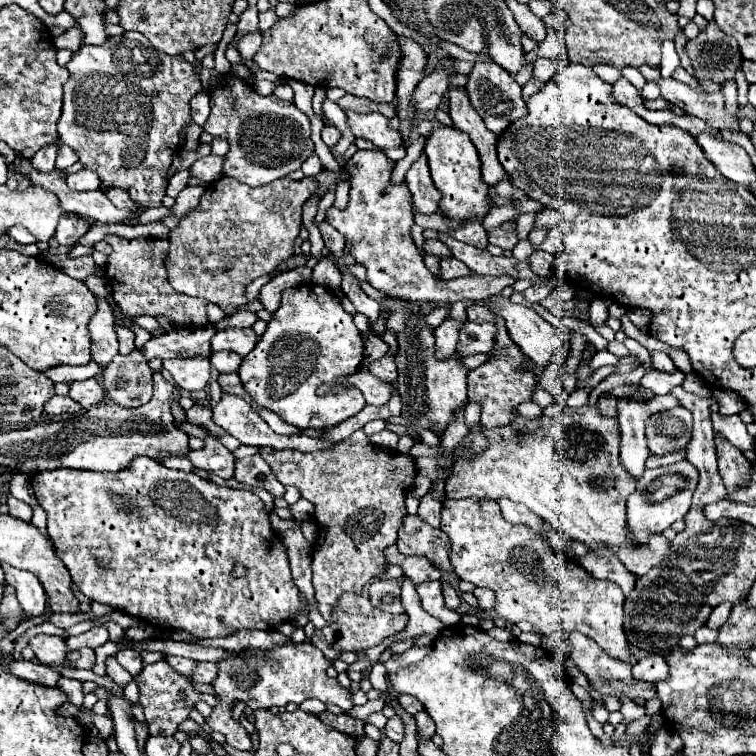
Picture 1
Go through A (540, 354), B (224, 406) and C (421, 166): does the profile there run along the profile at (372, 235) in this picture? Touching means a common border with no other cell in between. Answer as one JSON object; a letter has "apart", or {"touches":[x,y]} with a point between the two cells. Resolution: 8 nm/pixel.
{"A":{"touches":[492,296]},"B":"apart","C":{"touches":[409,191]}}

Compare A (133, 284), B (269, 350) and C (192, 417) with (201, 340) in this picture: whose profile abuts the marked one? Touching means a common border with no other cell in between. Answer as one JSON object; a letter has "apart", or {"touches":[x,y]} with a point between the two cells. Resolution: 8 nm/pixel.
{"A":{"touches":[193,327]},"B":"apart","C":"apart"}

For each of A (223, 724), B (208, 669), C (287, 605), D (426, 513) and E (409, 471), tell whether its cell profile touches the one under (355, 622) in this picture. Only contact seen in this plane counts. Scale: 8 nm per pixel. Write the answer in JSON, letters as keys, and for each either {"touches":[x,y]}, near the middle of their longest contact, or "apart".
{"A":{"touches":[321,651]},"B":"apart","C":"apart","D":"apart","E":{"touches":[338,599]}}

